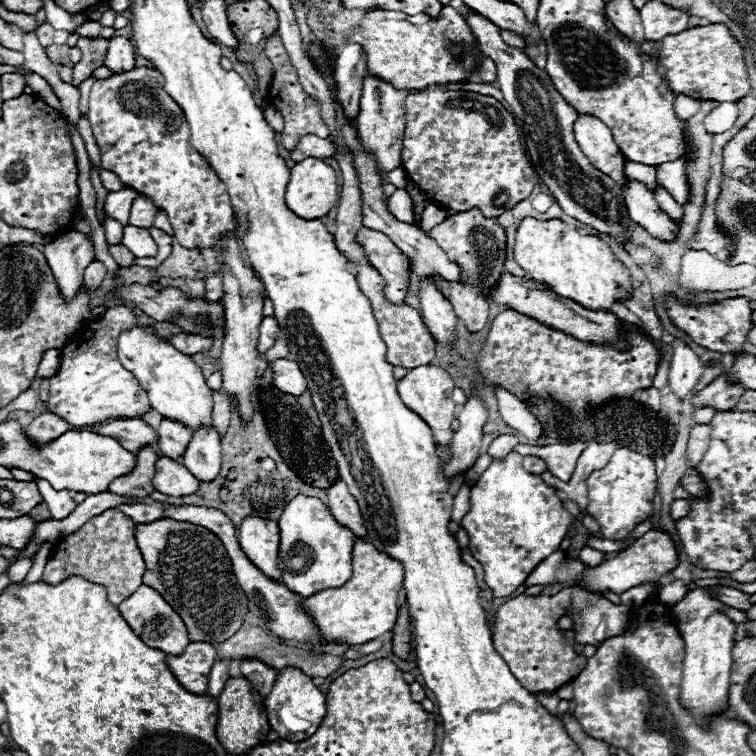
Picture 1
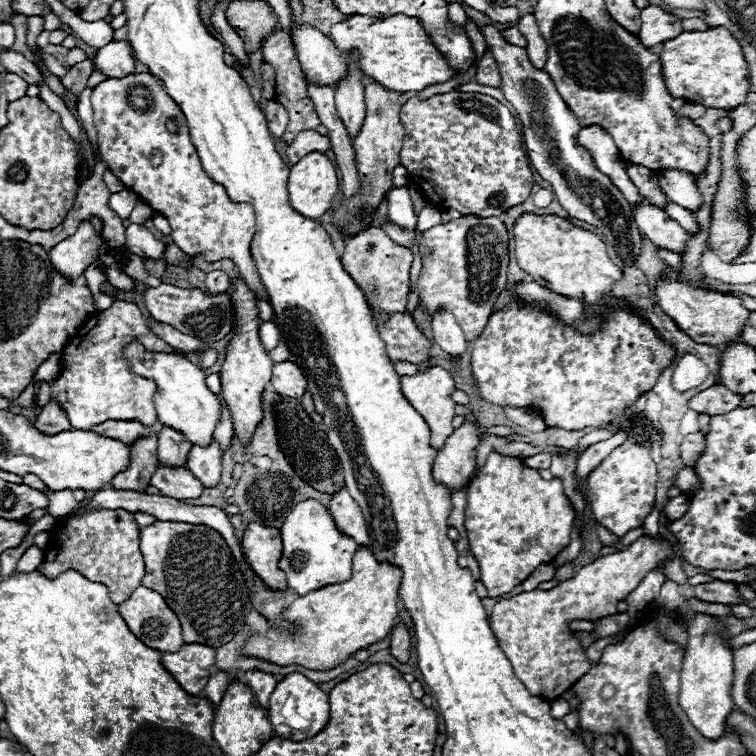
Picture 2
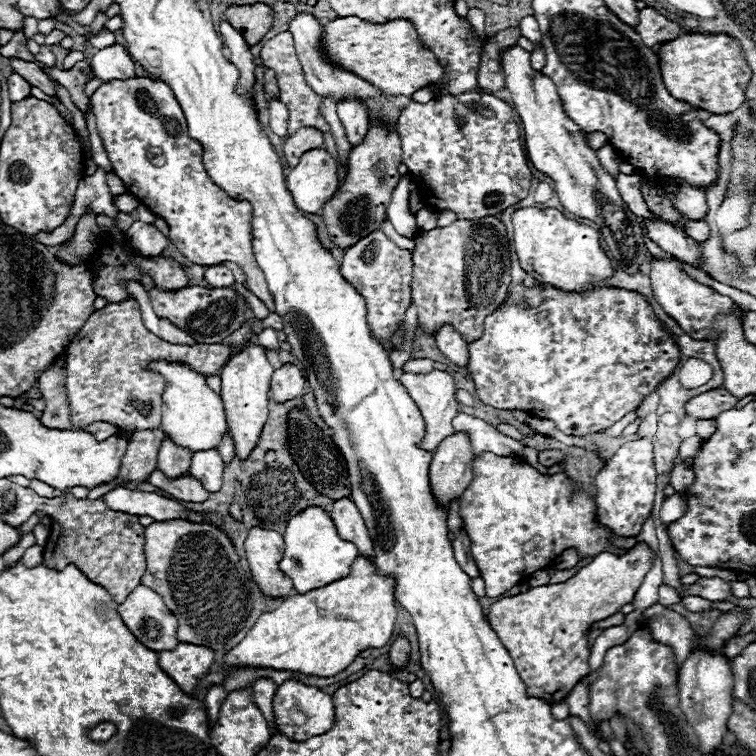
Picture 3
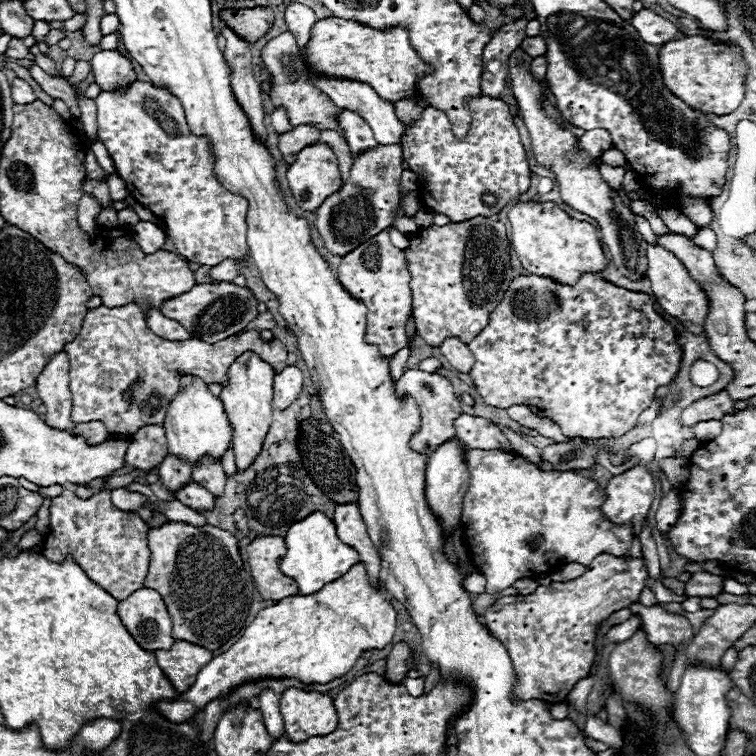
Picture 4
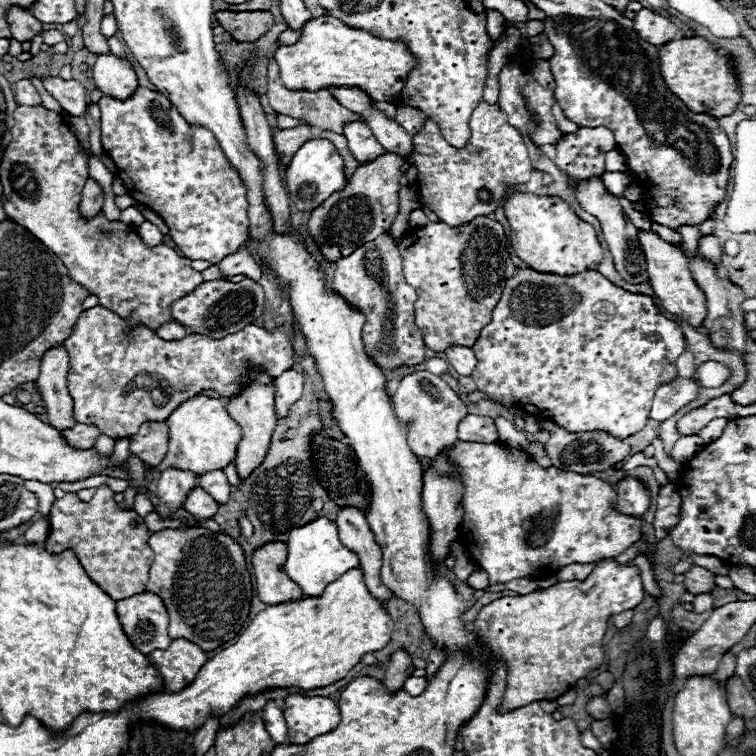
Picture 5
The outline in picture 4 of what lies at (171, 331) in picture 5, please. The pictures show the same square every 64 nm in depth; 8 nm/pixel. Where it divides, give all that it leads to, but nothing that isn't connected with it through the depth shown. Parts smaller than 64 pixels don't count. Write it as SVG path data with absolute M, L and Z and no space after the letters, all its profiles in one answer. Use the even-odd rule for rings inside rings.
M148 308L148 312L144 314L144 322L146 326L156 334L162 336L164 340L172 340L172 342L180 342L180 340L190 340L190 332L186 332L178 322L162 316L158 310Z

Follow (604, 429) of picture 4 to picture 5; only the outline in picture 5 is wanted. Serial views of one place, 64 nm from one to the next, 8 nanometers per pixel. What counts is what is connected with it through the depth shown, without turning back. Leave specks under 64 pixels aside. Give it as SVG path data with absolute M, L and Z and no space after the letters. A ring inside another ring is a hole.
M522 268L516 272L516 276L512 276L506 282L506 288L502 290L502 298L492 312L490 324L486 324L486 328L482 328L478 340L472 346L472 352L478 360L478 364L472 370L470 378L476 382L478 390L484 392L494 404L532 404L532 406L518 406L518 408L522 408L522 410L538 416L538 418L550 418L566 432L600 430L600 432L612 434L614 438L626 438L626 436L638 432L640 428L644 428L644 424L648 422L648 412L650 412L654 392L662 384L668 384L676 376L676 364L674 362L678 360L678 356L684 350L686 350L686 344L684 344L684 334L682 334L680 324L664 318L660 314L660 310L654 306L652 296L632 294L632 292L612 284L608 278L604 278L596 270L586 270L586 272L580 272L578 276L554 276L554 274L540 274L540 272L534 272L530 268Z

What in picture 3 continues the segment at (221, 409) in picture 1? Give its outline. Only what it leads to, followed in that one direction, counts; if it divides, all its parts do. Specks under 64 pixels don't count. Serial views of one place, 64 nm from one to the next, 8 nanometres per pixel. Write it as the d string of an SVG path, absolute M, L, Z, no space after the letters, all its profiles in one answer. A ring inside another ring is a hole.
M228 428L226 434L222 436L222 442L220 442L220 446L218 446L218 452L220 452L220 456L222 456L224 462L230 462L230 460L232 460L232 456L234 456L234 440L232 440L232 436L230 436L230 428Z

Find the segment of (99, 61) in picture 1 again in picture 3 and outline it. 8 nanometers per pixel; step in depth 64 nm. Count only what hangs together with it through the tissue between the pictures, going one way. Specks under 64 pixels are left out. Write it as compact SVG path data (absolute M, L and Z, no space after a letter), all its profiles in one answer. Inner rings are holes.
M77 62L74 68L70 68L70 70L50 68L50 74L52 74L54 80L58 80L58 82L70 92L72 102L74 102L80 110L84 110L84 108L90 104L90 100L88 100L86 94L84 94L84 86L86 86L88 78L92 76L92 68L90 68L88 62Z

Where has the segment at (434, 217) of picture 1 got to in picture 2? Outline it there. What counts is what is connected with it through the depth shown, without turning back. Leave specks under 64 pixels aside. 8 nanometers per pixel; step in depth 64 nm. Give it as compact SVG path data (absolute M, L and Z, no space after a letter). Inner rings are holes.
M426 206L420 214L418 214L418 230L420 232L426 232L430 230L432 226L440 224L440 216L442 216L442 210L434 208L434 206Z

